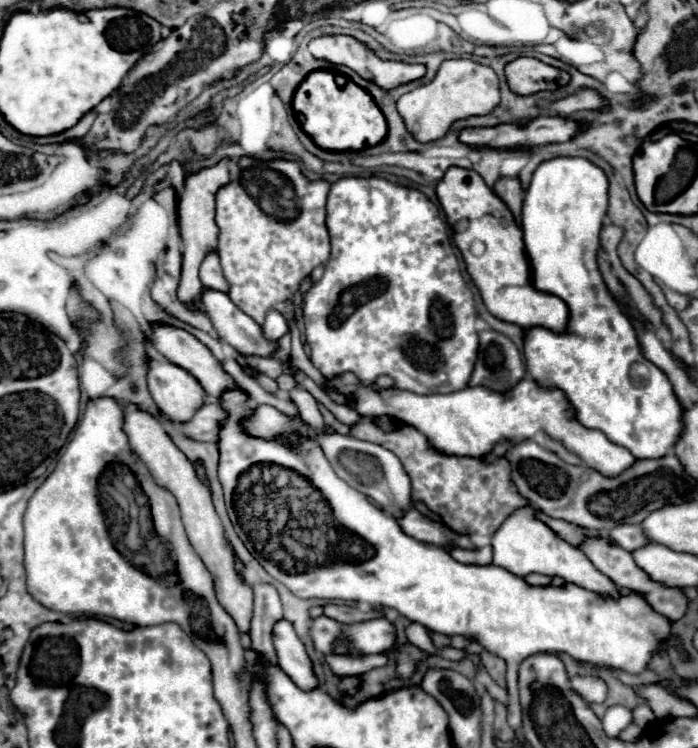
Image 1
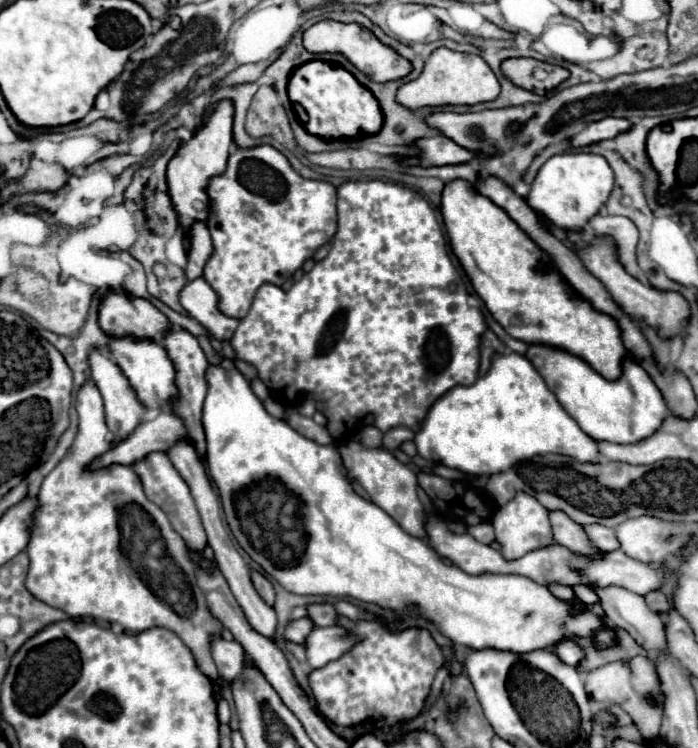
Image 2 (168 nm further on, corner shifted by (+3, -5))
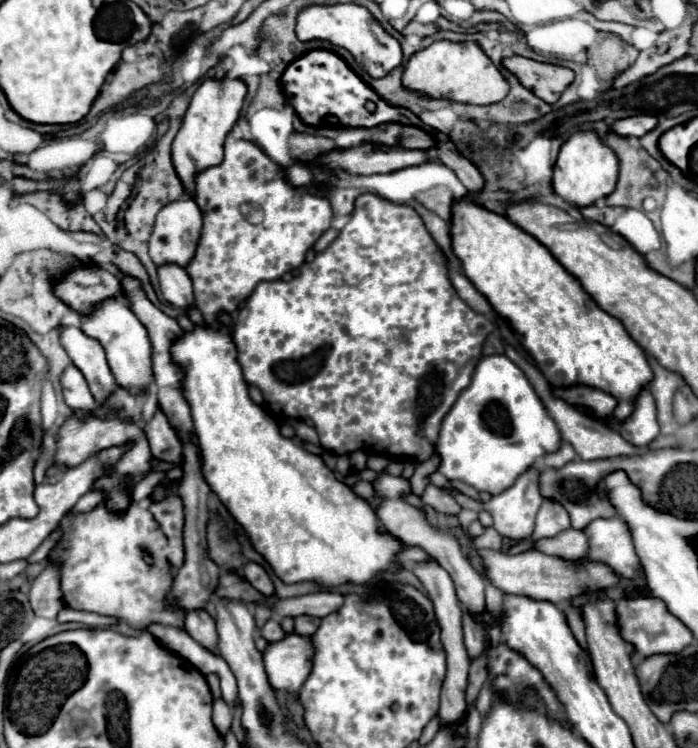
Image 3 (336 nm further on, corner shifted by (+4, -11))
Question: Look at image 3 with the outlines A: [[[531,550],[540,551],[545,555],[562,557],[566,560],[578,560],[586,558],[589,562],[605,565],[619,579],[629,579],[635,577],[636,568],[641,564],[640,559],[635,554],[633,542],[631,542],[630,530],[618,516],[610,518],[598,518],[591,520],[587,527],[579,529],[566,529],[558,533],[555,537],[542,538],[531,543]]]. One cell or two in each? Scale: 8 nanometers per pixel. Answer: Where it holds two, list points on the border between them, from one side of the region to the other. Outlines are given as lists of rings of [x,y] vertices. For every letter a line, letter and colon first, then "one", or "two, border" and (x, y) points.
A: two, border (582, 530), (586, 537), (586, 552), (583, 557)

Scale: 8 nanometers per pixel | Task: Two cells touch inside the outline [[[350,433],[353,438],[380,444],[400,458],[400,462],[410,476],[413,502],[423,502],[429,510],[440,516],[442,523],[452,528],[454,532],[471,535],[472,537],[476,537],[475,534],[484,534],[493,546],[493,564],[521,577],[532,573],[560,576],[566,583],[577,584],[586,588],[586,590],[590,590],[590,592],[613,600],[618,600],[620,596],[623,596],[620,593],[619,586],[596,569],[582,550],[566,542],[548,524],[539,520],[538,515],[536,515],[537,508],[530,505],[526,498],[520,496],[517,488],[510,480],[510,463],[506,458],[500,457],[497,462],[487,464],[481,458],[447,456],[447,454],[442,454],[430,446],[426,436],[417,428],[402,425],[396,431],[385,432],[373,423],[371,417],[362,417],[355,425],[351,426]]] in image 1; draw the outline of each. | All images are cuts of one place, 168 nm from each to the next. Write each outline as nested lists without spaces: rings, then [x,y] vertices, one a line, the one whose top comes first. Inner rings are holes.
[[[362,417],[351,426],[350,433],[353,438],[380,444],[394,452],[410,476],[413,502],[423,502],[454,532],[472,537],[484,534],[489,539],[516,508],[530,505],[510,480],[510,463],[504,457],[487,464],[481,458],[447,456],[430,446],[417,428],[402,425],[396,431],[385,432],[373,423],[371,417]]]
[[[527,505],[516,508],[506,517],[496,533],[489,538],[489,543],[493,546],[493,564],[521,577],[532,573],[560,576],[566,583],[577,584],[599,596],[620,599],[623,594],[620,593],[619,586],[596,569],[582,550],[566,542],[548,524],[539,520],[536,512],[535,506]]]

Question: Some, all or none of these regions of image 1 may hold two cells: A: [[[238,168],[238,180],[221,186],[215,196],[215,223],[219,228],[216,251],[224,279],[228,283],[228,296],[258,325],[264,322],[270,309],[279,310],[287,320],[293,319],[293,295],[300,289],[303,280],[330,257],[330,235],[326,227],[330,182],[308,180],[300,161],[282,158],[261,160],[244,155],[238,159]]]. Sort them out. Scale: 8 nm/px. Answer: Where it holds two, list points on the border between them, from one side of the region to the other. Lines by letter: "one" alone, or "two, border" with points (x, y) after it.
A: one

